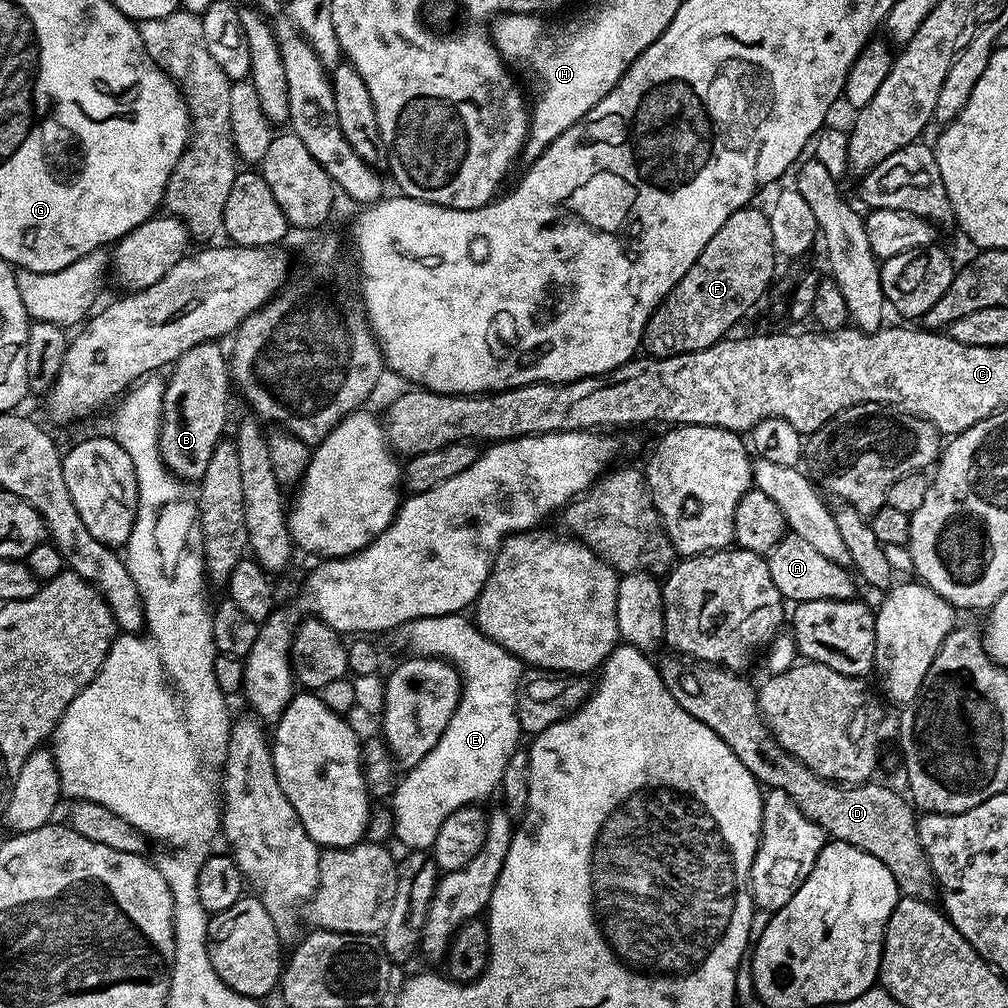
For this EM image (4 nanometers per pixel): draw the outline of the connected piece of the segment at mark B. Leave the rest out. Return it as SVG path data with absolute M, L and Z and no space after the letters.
M216 342L190 346L186 354L178 357L171 365L172 377L167 377L164 386L164 401L160 415L160 456L164 459L164 467L171 475L181 481L198 482L206 474L206 466L210 466L210 454L214 454L217 444L225 435L224 423L228 420L228 388L230 389L230 360Z

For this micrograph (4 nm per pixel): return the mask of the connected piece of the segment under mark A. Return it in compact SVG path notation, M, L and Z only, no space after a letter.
M791 534L776 543L775 548L766 556L770 578L774 578L774 586L778 586L781 596L788 602L802 600L851 600L857 595L857 581L847 572L844 564L836 564L830 558L818 554L806 538L798 538Z

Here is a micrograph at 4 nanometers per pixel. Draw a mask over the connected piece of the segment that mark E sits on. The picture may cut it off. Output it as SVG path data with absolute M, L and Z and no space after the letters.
M455 612L454 614L446 614L445 616L424 616L421 620L413 620L407 625L408 640L413 655L422 658L439 658L448 661L457 672L460 673L460 683L462 685L460 690L460 701L454 710L454 714L450 718L450 722L446 726L446 730L442 734L442 738L438 738L438 742L434 746L434 750L430 750L426 754L426 758L422 758L422 762L418 762L414 768L407 769L408 776L397 783L391 797L392 803L392 824L396 827L396 836L405 844L405 849L408 850L428 850L431 849L433 842L438 838L438 830L442 826L442 822L446 822L446 818L450 818L450 814L454 814L454 810L464 808L468 804L476 804L480 802L483 796L488 796L491 792L495 793L502 782L502 774L506 774L506 762L510 762L510 758L521 747L520 739L522 733L520 730L520 723L518 722L518 714L516 713L516 691L520 688L523 674L526 671L525 665L518 659L517 656L512 656L502 646L498 646L493 640L488 639L471 619L467 620L467 615Z

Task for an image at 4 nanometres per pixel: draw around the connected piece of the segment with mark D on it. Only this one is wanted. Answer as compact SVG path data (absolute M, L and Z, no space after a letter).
M667 655L658 660L658 671L666 690L670 690L686 714L710 726L710 730L714 730L714 734L718 734L718 738L738 754L738 762L750 770L761 786L786 790L798 810L802 810L802 814L806 814L806 818L810 818L810 822L817 824L832 840L841 840L878 858L878 862L894 874L894 882L904 896L931 901L937 895L936 879L918 838L917 813L903 795L900 797L894 789L877 782L845 786L817 776L810 766L794 758L787 747L770 734L769 725L760 715L757 689L751 688L743 680L743 675L715 664L685 662L679 655Z

